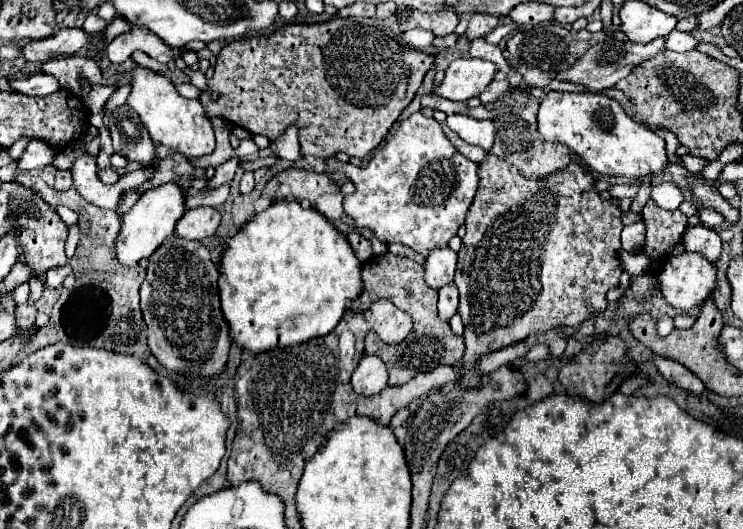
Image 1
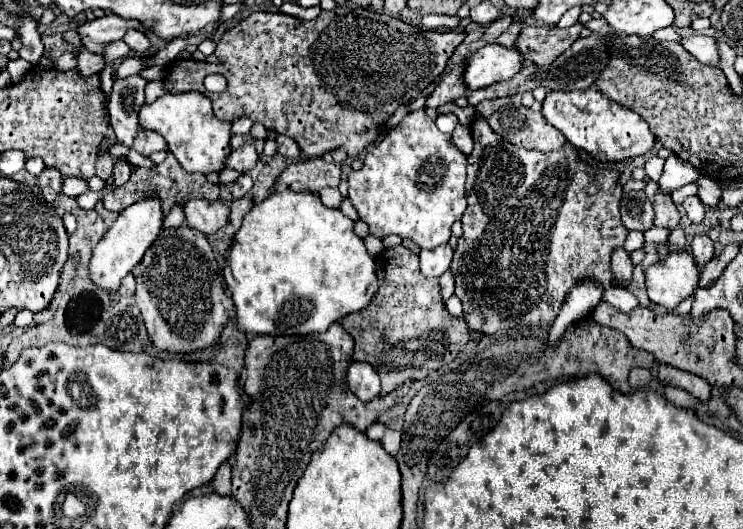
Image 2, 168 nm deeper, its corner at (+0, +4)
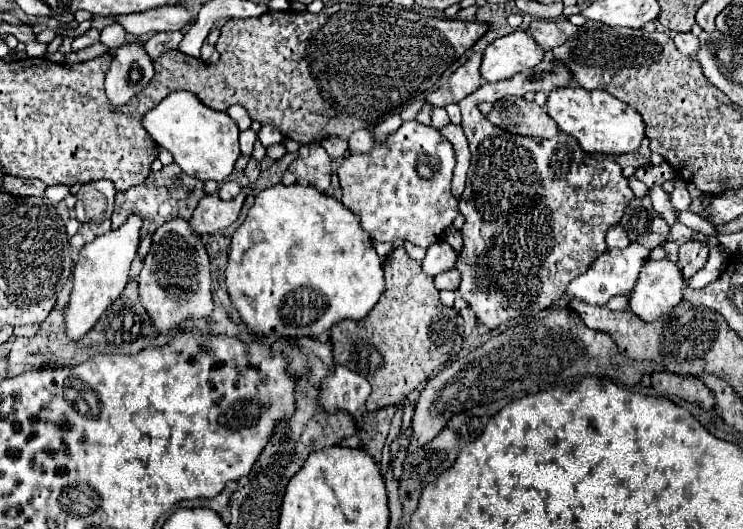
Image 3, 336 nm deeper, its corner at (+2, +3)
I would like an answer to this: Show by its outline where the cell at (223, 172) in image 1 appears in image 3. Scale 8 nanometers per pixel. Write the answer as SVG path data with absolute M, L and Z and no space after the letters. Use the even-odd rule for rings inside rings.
M247 129L247 131L241 131L239 133L239 143L241 143L241 153L243 155L251 155L253 151L253 145L257 141L257 135L253 129Z

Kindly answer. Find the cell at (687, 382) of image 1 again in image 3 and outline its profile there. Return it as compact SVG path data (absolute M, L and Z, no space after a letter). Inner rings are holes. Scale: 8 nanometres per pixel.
M653 373L651 381L653 381L653 389L661 395L675 395L683 401L697 403L703 409L715 407L713 393L697 377L683 377L683 375L673 375L673 373Z

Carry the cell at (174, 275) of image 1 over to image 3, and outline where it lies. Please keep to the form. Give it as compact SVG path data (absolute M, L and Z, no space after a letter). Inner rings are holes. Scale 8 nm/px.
M171 219L153 233L153 243L139 275L139 301L157 331L169 331L191 317L203 319L211 315L213 299L207 249L185 219Z

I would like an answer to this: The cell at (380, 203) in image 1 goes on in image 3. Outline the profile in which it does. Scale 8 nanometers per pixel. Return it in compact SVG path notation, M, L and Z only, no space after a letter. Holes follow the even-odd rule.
M403 121L403 125L387 137L385 145L369 153L345 157L337 175L341 179L343 203L359 215L361 227L375 241L403 239L427 249L441 239L459 215L459 203L451 195L453 167L453 145L437 129L417 121Z

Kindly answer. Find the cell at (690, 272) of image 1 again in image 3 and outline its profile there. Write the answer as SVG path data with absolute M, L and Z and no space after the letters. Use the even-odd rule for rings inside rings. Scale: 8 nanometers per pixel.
M647 259L633 293L629 293L629 311L643 321L657 321L681 301L683 289L685 279L675 263Z

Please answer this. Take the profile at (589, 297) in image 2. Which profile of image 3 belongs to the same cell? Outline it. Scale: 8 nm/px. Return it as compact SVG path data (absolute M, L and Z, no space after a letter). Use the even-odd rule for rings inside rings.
M631 243L625 249L607 249L583 275L579 275L569 283L567 295L573 299L587 301L591 305L605 305L615 295L629 295L647 257L649 257L649 249L645 249L639 243Z

